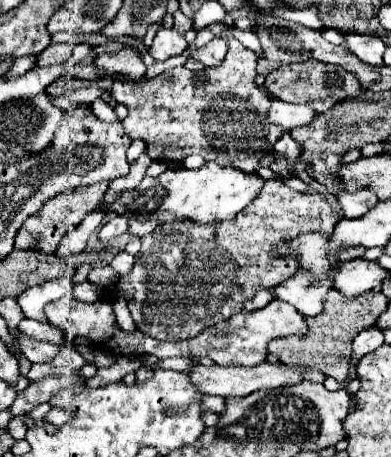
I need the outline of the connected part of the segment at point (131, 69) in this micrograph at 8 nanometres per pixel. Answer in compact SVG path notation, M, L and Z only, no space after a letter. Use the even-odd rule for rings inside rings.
M124 46L116 54L100 54L92 64L98 64L98 68L106 68L106 78L140 80L146 72L146 66L136 52L136 48Z

